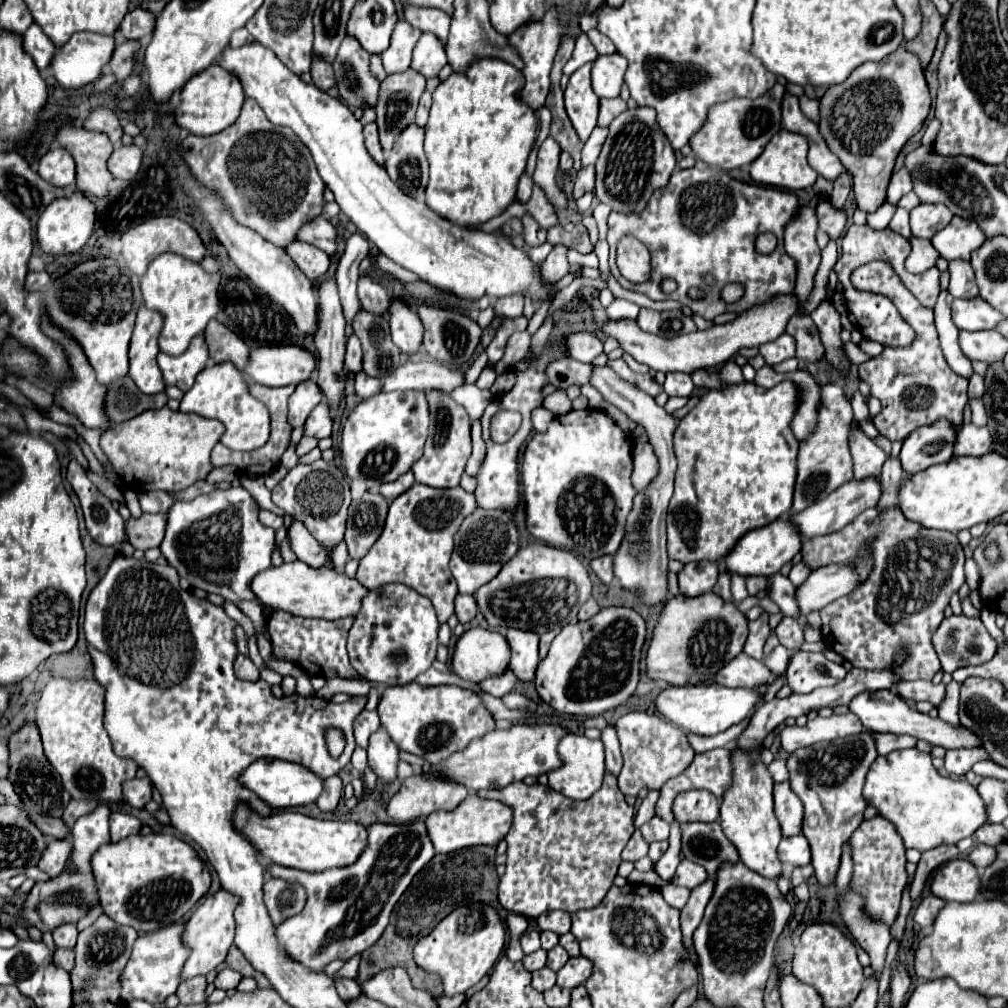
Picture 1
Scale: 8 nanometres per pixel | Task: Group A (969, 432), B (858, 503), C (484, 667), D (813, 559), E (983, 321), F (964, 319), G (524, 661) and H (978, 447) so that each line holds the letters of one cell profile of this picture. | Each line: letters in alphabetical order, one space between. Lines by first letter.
A H
B
C
D
E F
G

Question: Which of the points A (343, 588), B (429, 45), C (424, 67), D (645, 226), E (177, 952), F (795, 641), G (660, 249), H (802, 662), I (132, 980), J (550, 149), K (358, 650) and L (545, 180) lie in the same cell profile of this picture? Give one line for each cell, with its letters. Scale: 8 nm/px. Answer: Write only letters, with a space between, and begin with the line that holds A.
A
B C
D G
E I
F
H
J L
K

